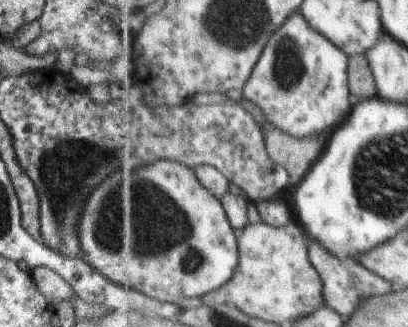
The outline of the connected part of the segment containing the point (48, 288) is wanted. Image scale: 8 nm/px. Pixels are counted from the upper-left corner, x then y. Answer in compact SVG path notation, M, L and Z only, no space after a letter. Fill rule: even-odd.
M36 266L30 271L36 287L48 300L51 308L59 302L73 298L73 287L59 273L44 266Z

